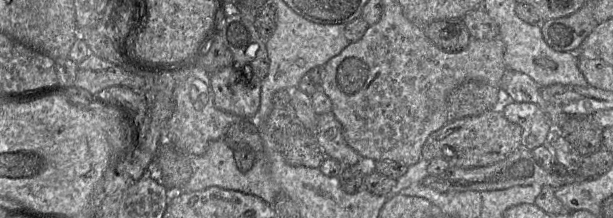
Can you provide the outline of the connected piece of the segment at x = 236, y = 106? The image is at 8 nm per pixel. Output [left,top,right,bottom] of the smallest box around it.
[210,66,261,119]

